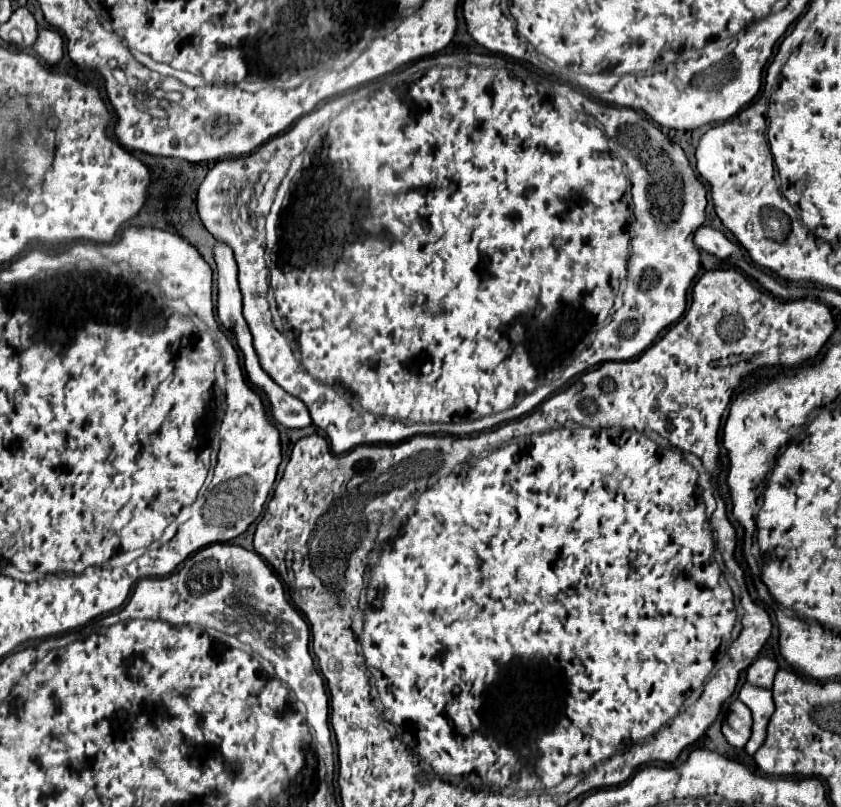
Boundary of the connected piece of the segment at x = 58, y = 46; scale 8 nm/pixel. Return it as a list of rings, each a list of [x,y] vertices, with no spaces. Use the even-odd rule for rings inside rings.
[[[38,27],[38,39],[34,43],[34,51],[50,65],[56,65],[62,57],[62,37],[48,27]]]

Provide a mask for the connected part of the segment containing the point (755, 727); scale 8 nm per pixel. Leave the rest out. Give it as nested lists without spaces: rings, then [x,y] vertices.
[[[744,683],[738,699],[752,711],[752,735],[748,739],[748,743],[744,745],[744,751],[748,755],[754,755],[756,749],[762,745],[764,737],[766,737],[766,725],[774,713],[774,701],[772,701],[772,691],[770,689],[762,689],[762,687],[754,687]]]

